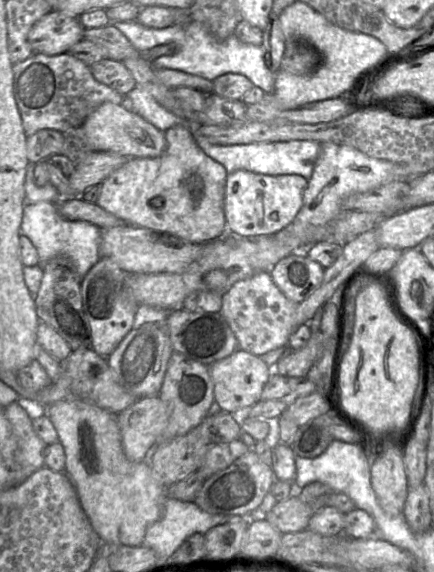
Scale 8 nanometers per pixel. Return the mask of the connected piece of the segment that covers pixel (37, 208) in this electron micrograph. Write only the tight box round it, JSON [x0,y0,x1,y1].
[20,162,101,278]

